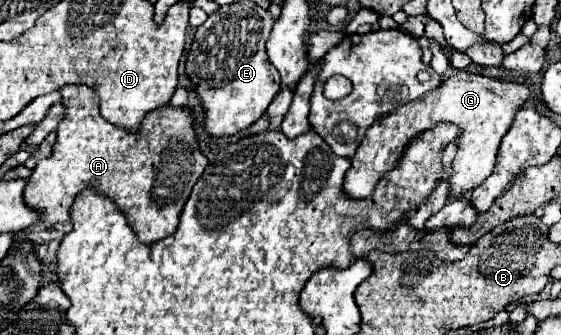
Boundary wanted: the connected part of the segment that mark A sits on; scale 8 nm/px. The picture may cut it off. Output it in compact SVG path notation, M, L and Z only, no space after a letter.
M66 85L62 87L62 103L66 105L66 117L60 121L56 133L58 139L54 143L52 155L42 159L24 189L24 199L30 207L42 211L42 221L52 227L54 223L62 223L70 217L70 207L74 203L74 197L84 191L86 187L96 187L102 193L106 193L114 203L126 213L130 219L138 239L142 243L154 243L168 235L172 235L178 227L180 211L194 187L194 183L200 179L204 169L208 167L208 159L200 151L198 135L194 129L194 113L184 107L164 105L158 107L142 119L138 131L126 131L124 127L118 127L110 121L106 121L100 113L100 97L94 91L94 87L88 85Z

